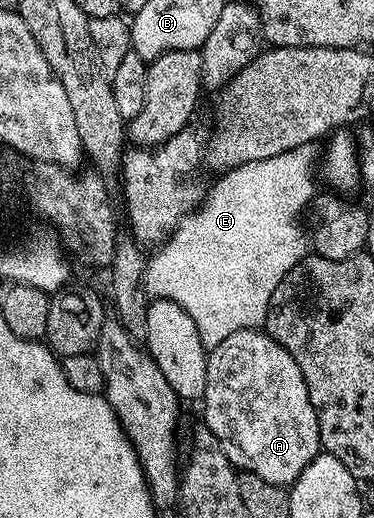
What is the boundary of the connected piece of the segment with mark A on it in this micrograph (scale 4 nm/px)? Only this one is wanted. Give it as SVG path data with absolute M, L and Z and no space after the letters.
M261 329L235 331L235 335L227 335L227 339L223 339L223 343L219 343L219 347L208 350L207 383L205 384L203 404L205 404L203 423L215 435L215 439L219 439L219 447L223 447L223 455L227 455L227 459L233 464L234 469L259 475L259 479L267 479L267 483L275 483L286 487L292 486L299 474L317 458L318 453L322 452L319 419L317 418L315 407L311 403L311 395L307 391L307 383L303 379L303 371L299 371L299 363L295 363L295 359L291 359L289 352L274 337L270 337L268 333Z

